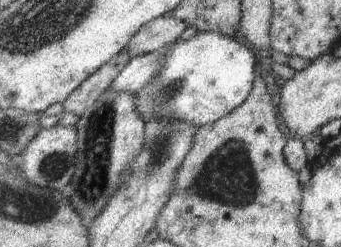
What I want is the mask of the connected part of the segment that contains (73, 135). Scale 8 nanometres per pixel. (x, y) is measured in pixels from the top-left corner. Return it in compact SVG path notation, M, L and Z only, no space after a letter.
M58 125L52 128L43 128L37 137L22 153L23 163L19 169L23 170L27 179L37 187L51 187L63 189L72 182L75 175L78 159L78 127Z

